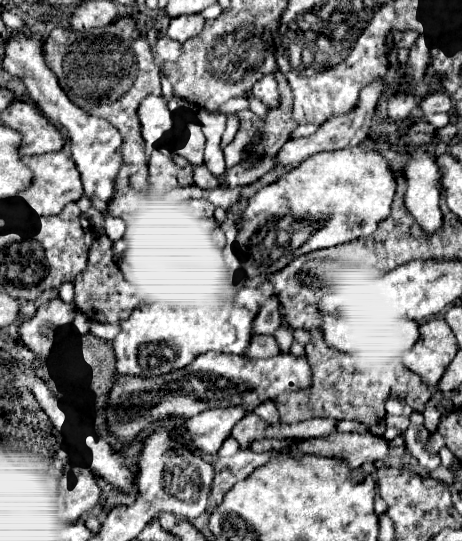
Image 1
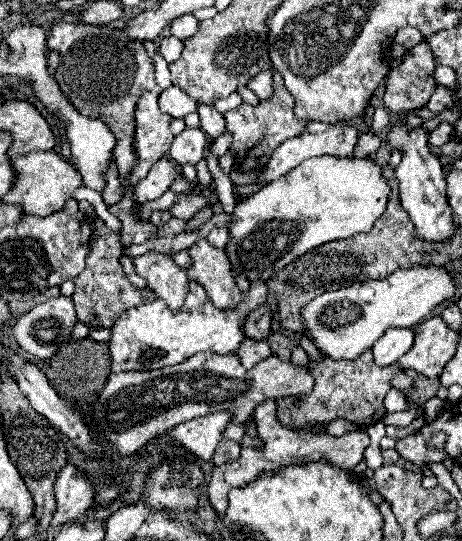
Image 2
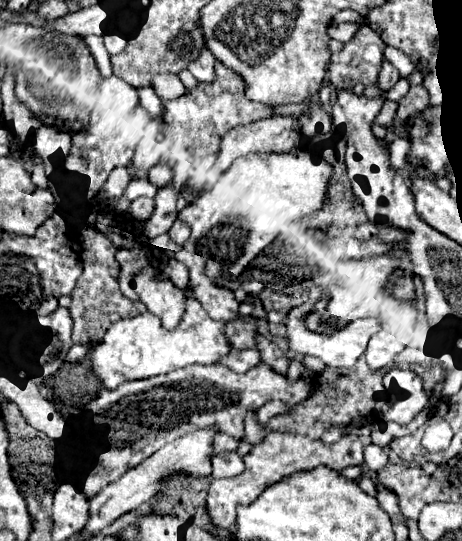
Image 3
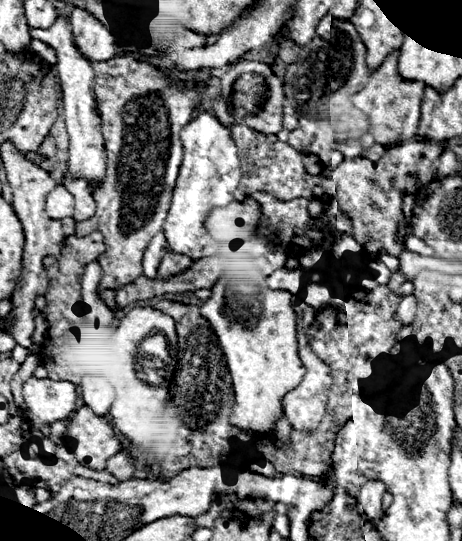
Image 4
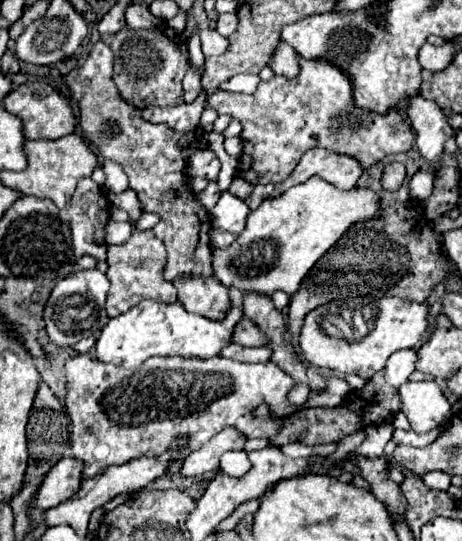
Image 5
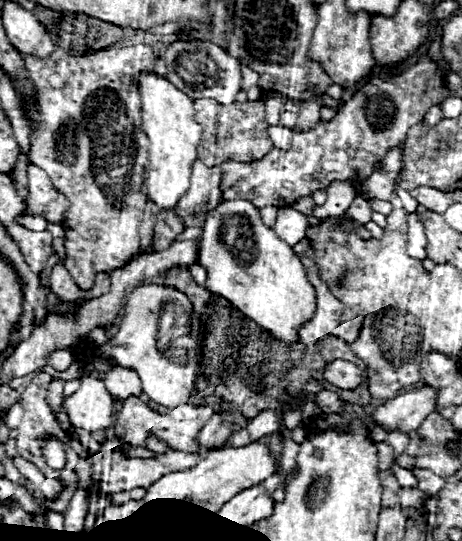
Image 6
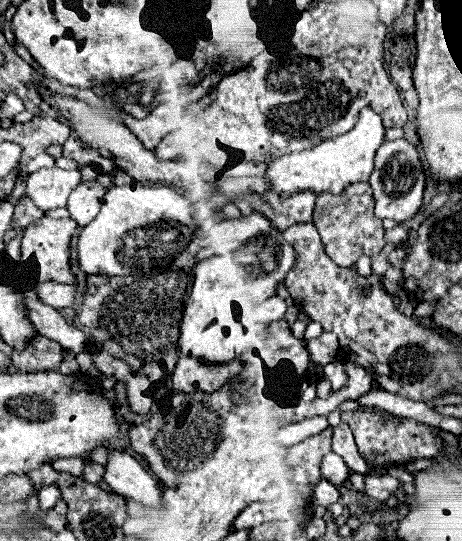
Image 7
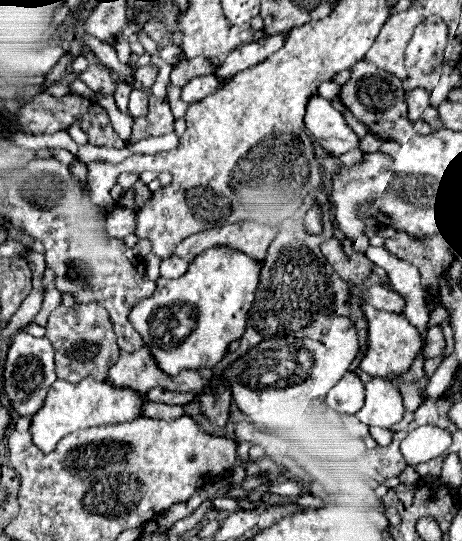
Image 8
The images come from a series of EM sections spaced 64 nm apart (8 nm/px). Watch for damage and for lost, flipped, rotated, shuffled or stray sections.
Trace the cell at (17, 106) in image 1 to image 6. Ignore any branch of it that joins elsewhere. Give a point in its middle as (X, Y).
(394, 40)

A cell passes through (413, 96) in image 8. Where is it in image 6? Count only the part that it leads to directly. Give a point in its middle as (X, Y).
(428, 481)

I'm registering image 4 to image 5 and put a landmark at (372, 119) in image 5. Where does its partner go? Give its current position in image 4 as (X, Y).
(338, 441)

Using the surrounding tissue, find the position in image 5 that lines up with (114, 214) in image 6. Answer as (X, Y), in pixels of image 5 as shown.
(228, 388)

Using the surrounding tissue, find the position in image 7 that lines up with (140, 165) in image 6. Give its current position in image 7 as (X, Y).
(290, 148)

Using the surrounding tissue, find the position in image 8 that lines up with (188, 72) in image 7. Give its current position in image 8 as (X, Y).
(215, 514)

